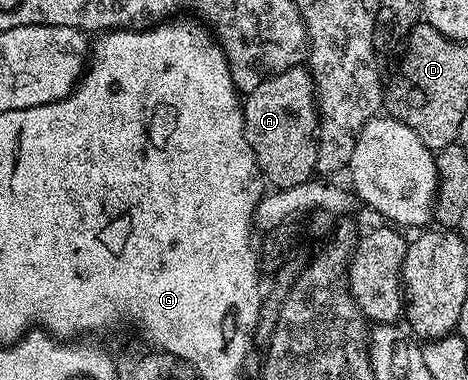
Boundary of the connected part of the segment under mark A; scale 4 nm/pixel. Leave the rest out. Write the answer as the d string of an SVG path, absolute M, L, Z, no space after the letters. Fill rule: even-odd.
M308 68L288 69L261 81L244 98L245 138L261 168L261 176L277 189L295 187L317 173L317 107Z

